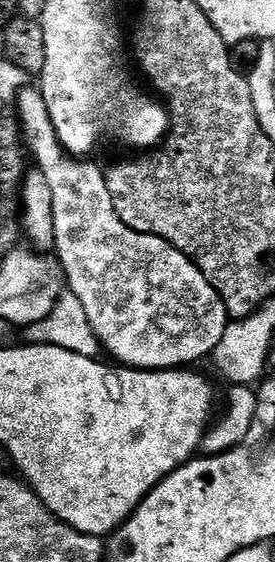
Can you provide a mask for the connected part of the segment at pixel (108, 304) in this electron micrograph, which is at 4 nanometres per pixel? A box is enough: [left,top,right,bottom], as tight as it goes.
[16,88,228,370]

